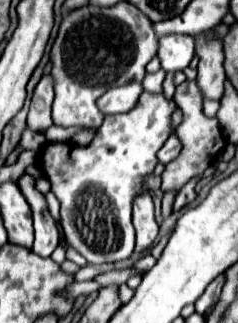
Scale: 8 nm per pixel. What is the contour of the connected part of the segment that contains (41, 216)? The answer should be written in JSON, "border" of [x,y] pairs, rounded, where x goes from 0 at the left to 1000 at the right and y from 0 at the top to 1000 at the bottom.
{"border":[[[97,539],[80,557],[71,557],[105,619],[122,625],[130,638],[130,656],[139,656],[139,687],[147,687],[147,749],[139,749],[139,780],[197,799],[214,793],[214,780],[248,762],[248,706],[239,706],[239,687],[223,681],[223,669],[206,663],[206,644],[197,644],[197,619],[189,619],[189,601],[172,601],[155,582],[147,582],[147,551],[130,539]]]}

